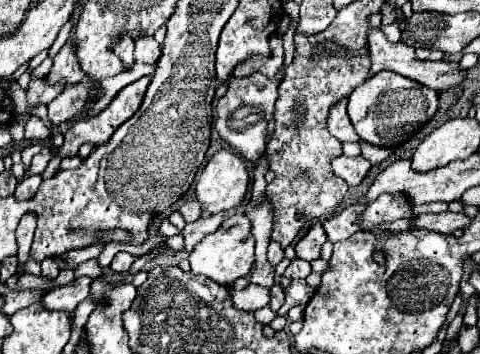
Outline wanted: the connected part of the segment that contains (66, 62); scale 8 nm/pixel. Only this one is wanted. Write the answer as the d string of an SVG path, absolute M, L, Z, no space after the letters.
M67 42L59 54L53 58L53 68L49 70L49 74L45 76L47 84L57 84L57 82L65 82L67 86L73 84L81 84L85 82L85 74L79 68L79 62L75 58L75 48L71 42Z

